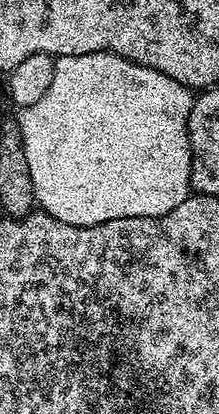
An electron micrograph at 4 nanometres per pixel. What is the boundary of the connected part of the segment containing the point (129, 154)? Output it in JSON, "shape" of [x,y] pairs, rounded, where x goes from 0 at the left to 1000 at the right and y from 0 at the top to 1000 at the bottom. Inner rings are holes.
{"shape":[[[507,123],[260,135],[219,225],[142,258],[96,261],[78,280],[169,498],[352,548],[548,524],[708,529],[804,505],[877,469],[858,283],[886,244],[872,213],[822,196]],[[429,239],[447,246],[447,329],[429,329]]]}

